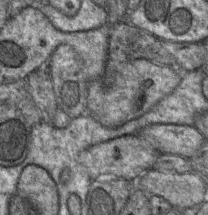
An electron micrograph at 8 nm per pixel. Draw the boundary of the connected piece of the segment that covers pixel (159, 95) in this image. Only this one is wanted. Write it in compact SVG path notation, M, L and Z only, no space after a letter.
M108 59L104 76L88 83L87 113L105 127L119 127L149 112L173 92L181 81L179 70L146 59L123 63Z

